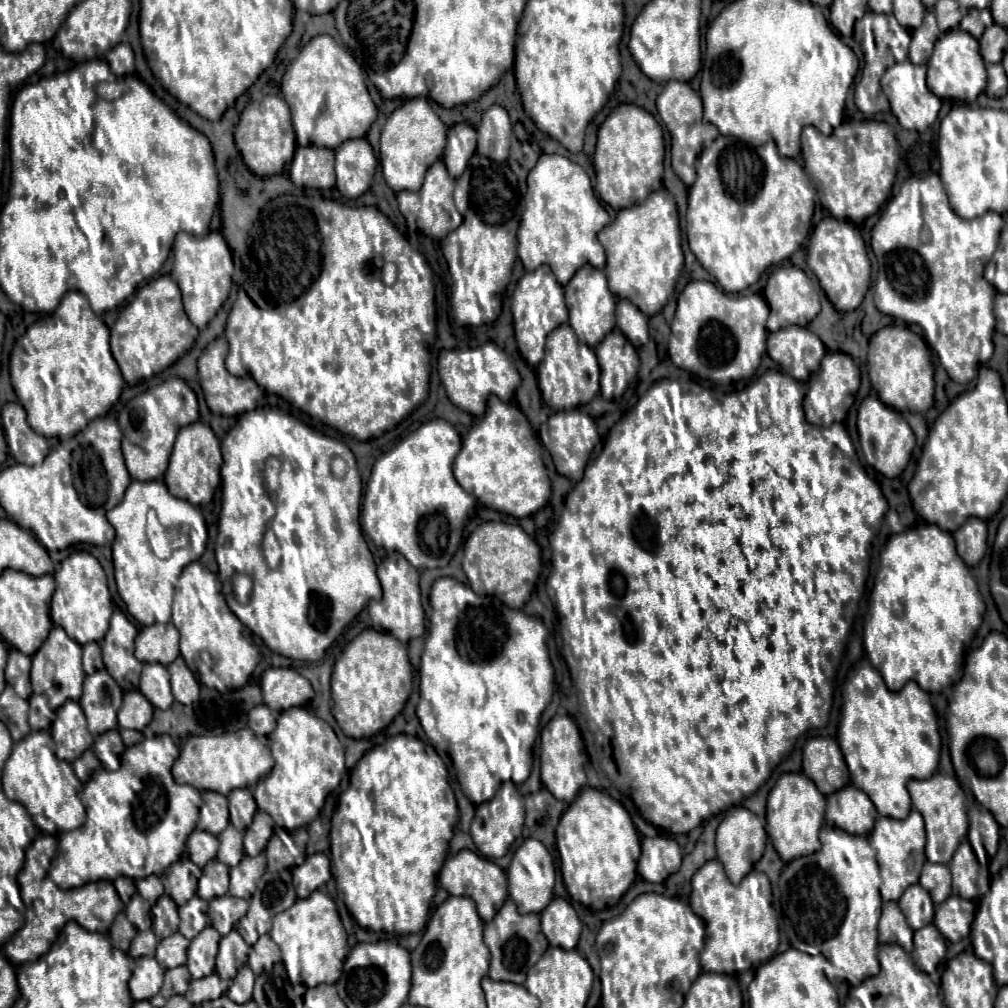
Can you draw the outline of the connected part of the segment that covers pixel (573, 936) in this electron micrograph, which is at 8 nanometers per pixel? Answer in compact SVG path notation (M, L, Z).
M554 898L540 912L540 920L542 920L542 932L548 938L550 946L560 946L564 950L576 948L582 922L570 902L566 902L564 898Z

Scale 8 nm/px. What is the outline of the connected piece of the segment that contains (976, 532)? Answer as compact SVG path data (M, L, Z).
M970 518L960 530L954 532L956 550L968 566L976 566L986 552L986 522Z

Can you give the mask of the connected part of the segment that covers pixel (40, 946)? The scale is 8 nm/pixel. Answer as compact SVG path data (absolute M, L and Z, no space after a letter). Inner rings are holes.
M41 835L28 847L25 853L25 863L18 876L21 897L26 906L24 928L20 928L6 946L6 958L12 964L34 962L50 950L50 944L56 940L68 920L78 922L90 932L106 934L116 918L122 912L124 904L120 902L116 888L108 880L98 880L84 884L72 890L60 890L48 876L48 868L56 854L57 842L54 836Z

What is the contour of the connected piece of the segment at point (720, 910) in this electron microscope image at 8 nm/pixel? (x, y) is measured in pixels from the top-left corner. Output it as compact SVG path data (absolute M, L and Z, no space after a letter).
M708 860L692 876L690 906L706 922L705 944L700 962L704 972L739 974L774 956L780 936L772 906L772 888L766 874L752 870L740 884L732 884L718 860Z

